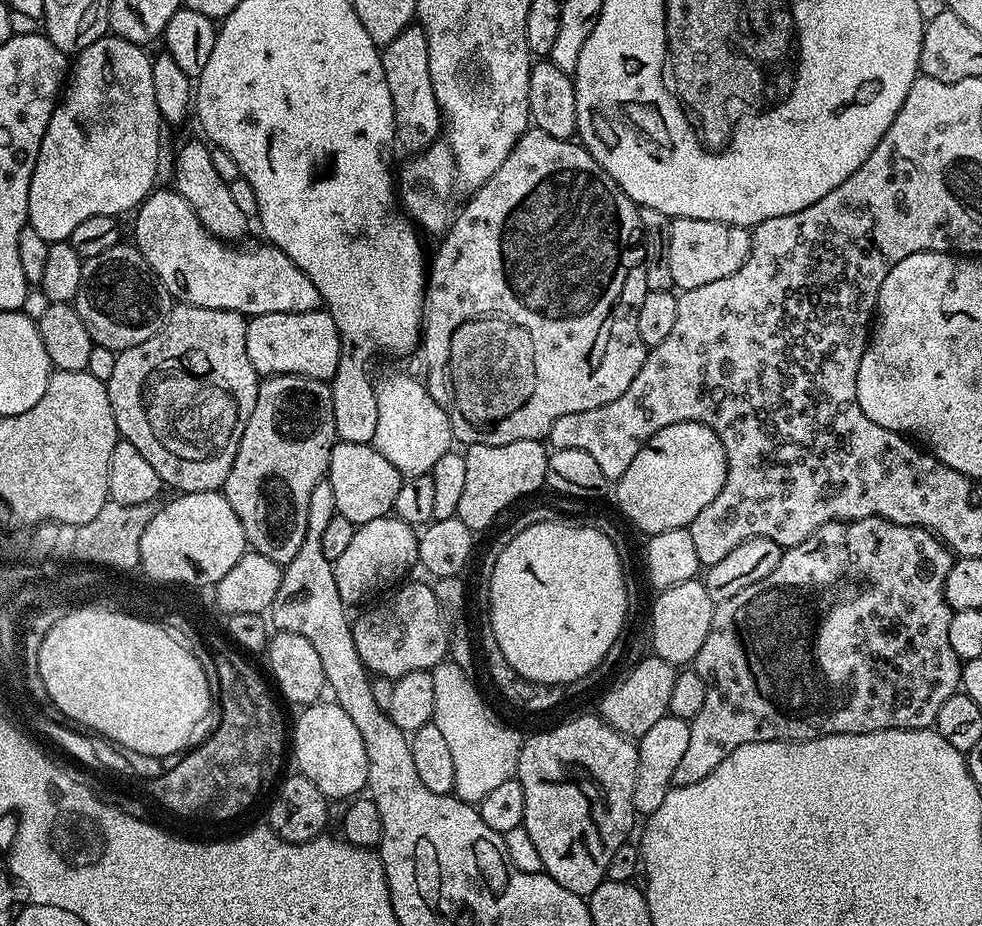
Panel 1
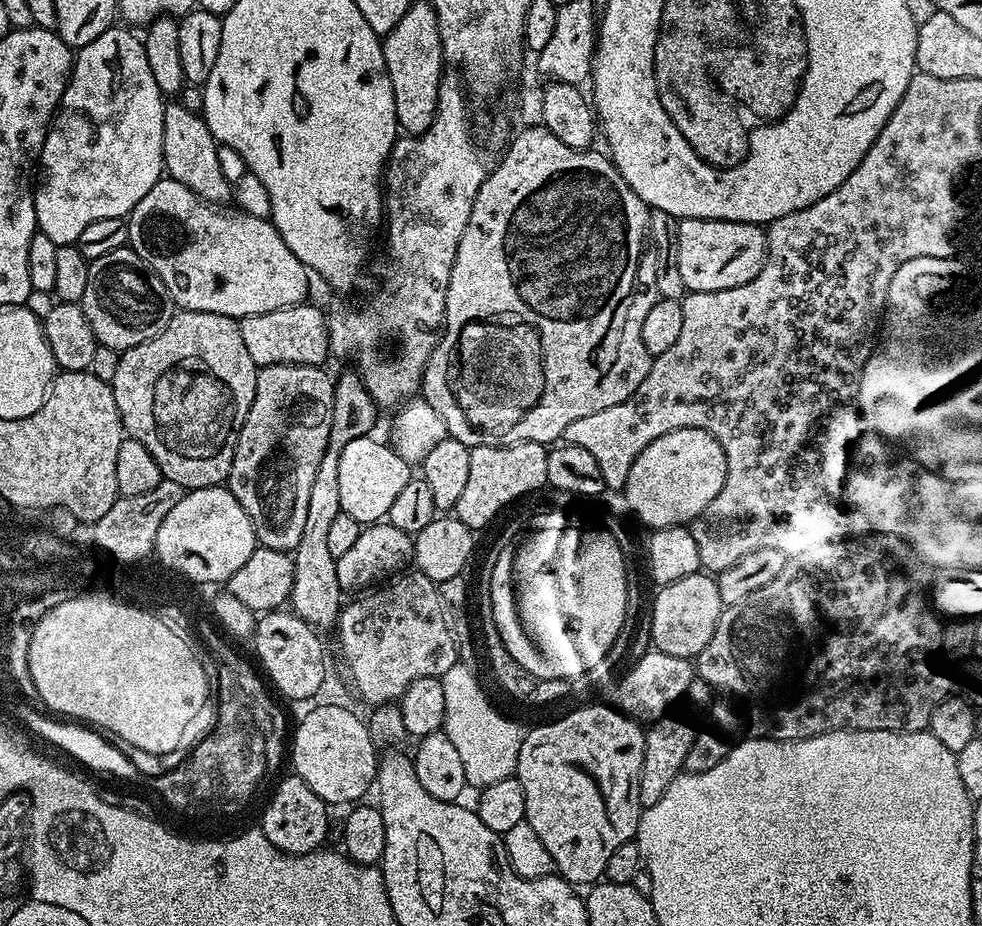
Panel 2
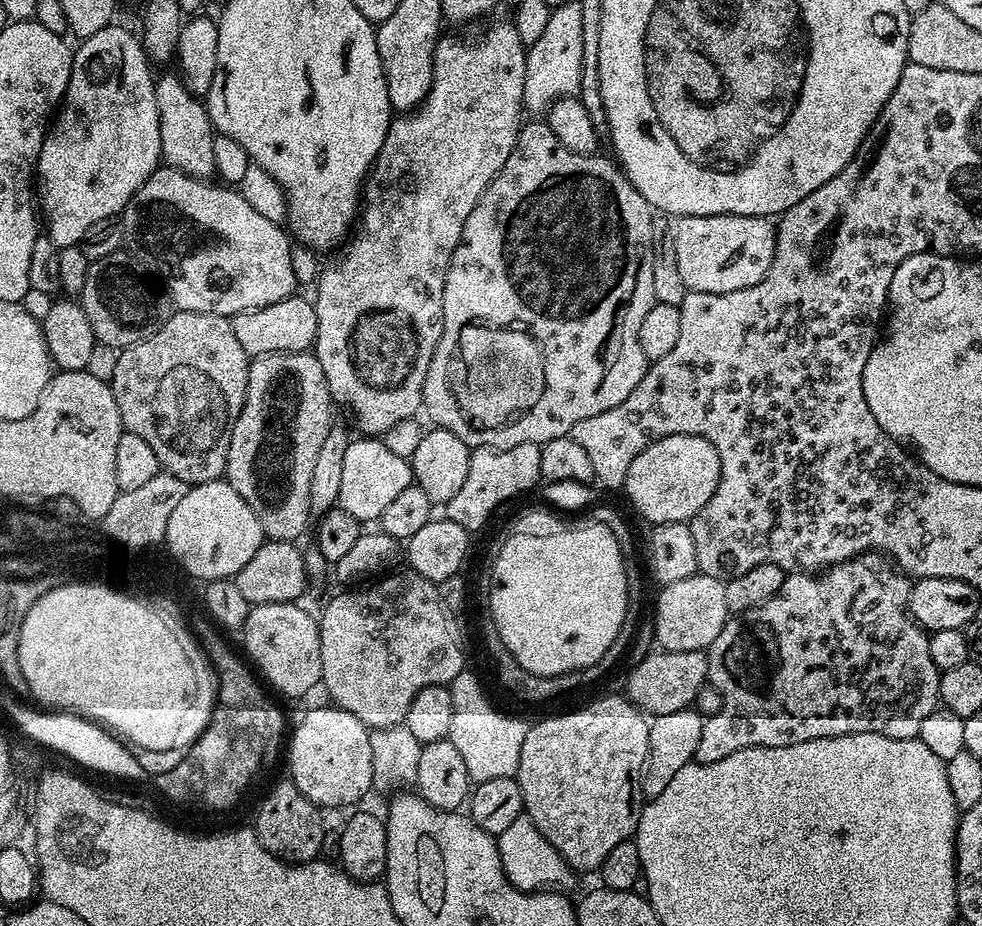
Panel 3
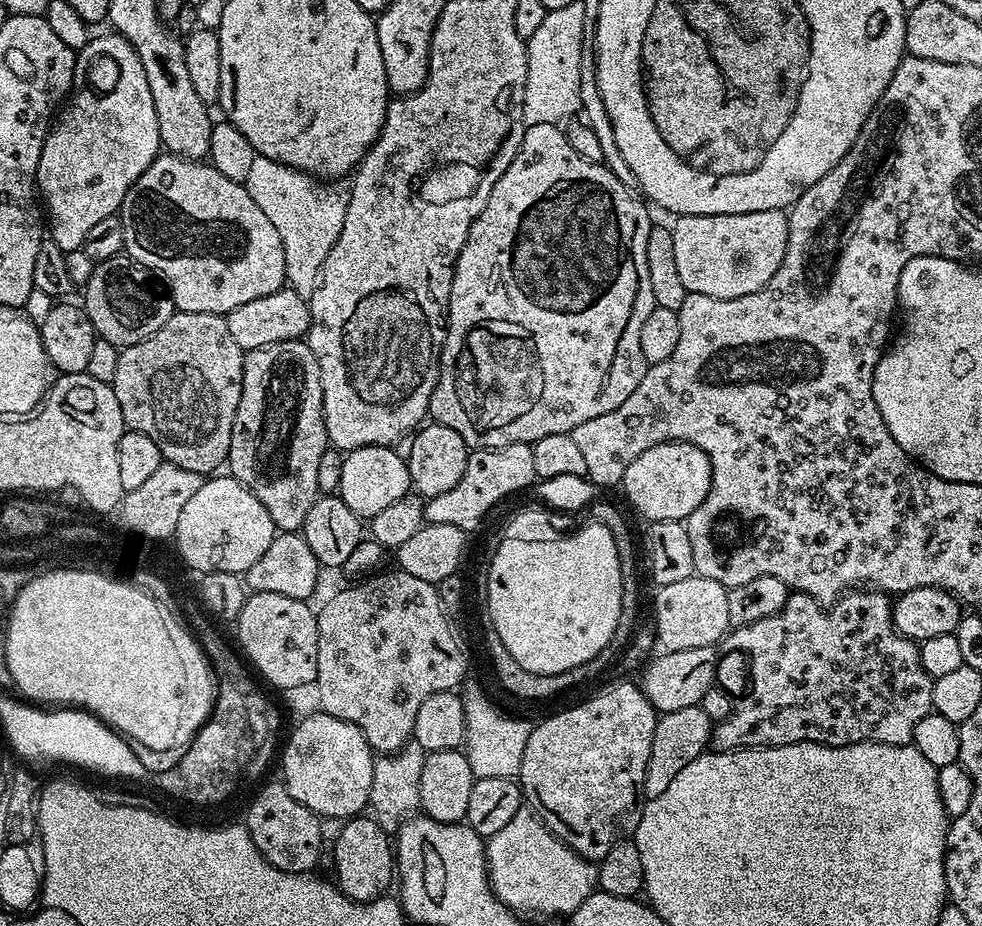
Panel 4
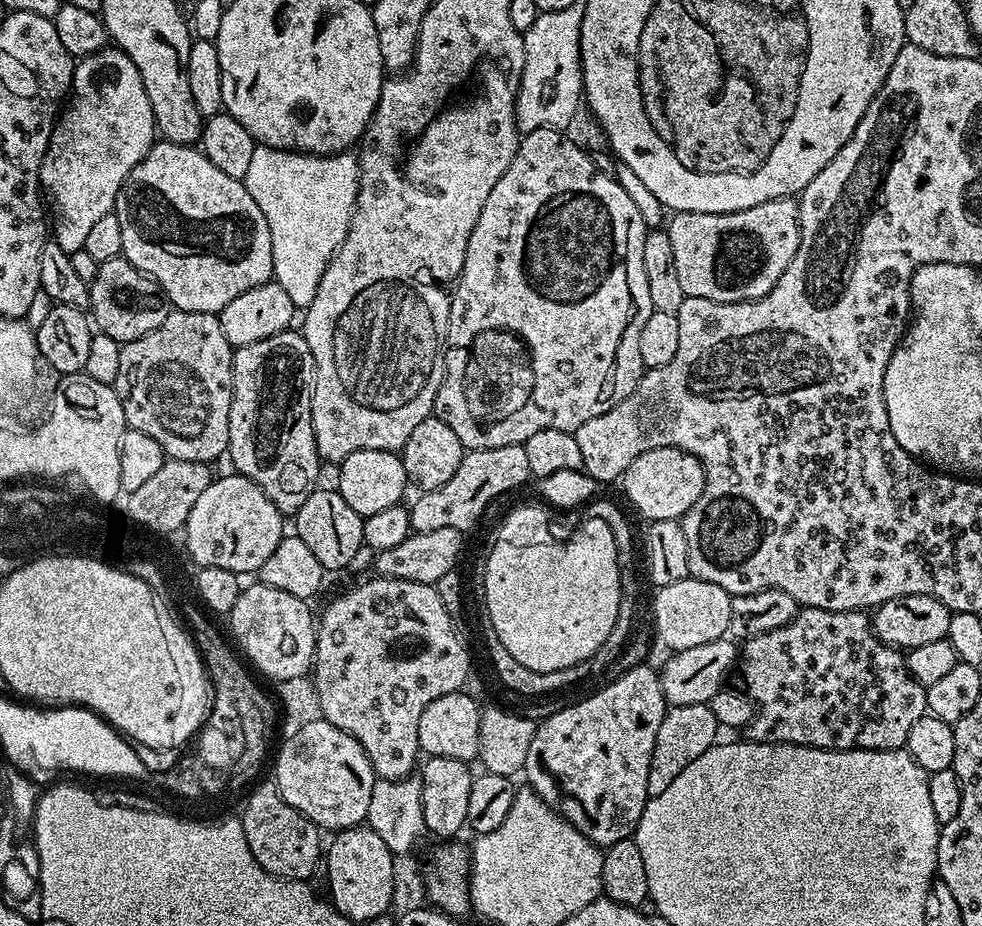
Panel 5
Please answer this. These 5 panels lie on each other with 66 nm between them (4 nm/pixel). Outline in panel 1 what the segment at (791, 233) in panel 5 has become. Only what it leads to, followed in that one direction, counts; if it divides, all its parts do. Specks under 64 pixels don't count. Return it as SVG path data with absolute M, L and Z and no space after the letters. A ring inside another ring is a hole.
M681 216L672 220L670 230L670 274L673 285L677 289L706 286L706 282L718 282L718 278L726 278L734 274L746 262L752 249L752 238L749 229L739 228L733 224L723 224L702 218L686 218Z

